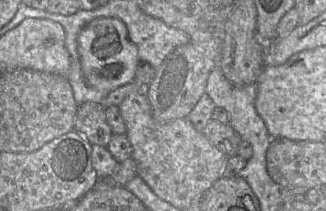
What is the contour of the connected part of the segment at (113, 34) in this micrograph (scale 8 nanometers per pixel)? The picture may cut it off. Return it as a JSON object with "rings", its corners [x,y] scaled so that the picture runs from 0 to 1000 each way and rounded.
{"rings":[[[310,81],[273,104],[239,166],[236,242],[261,389],[273,408],[340,436],[411,379],[423,242],[368,90]]]}

